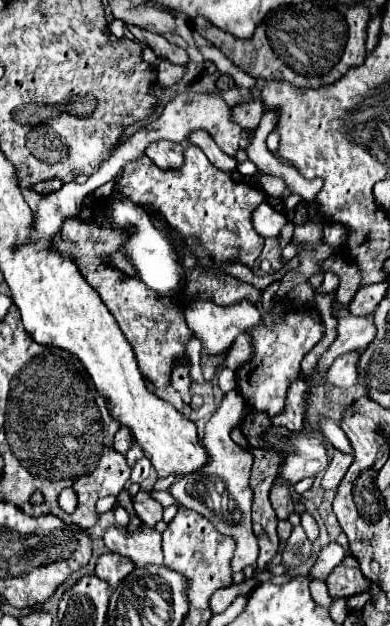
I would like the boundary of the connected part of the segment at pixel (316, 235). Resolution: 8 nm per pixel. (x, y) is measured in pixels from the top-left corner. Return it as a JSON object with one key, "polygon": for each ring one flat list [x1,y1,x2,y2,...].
{"polygon":[[309,219,303,225,297,225,295,227,294,235,292,237,292,243,312,243,317,244,323,239,323,224,314,222]]}

